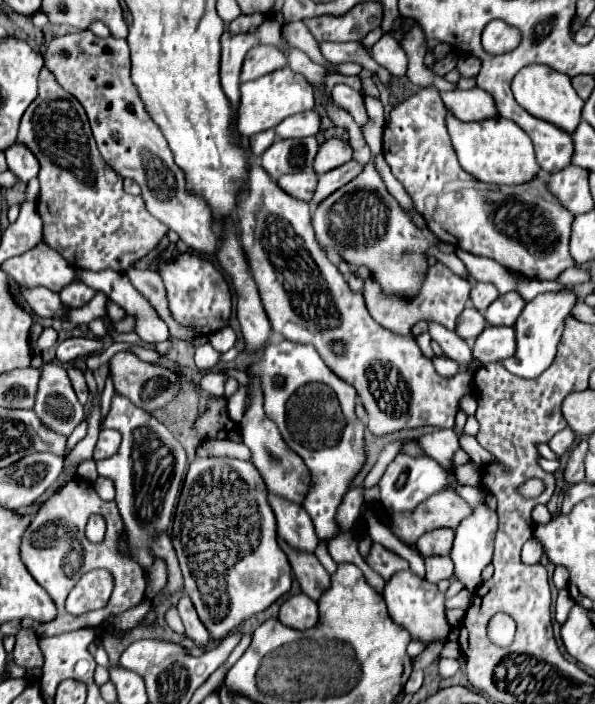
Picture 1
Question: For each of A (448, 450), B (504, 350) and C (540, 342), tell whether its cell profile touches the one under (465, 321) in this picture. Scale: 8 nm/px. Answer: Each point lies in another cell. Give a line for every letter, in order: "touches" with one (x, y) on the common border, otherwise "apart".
A: apart
B: touches (478, 335)
C: apart

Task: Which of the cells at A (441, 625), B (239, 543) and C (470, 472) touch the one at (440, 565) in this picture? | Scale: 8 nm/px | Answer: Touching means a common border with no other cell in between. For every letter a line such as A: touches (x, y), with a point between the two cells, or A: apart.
A: touches (429, 581)
B: apart
C: apart

